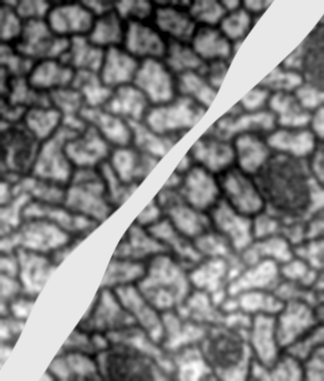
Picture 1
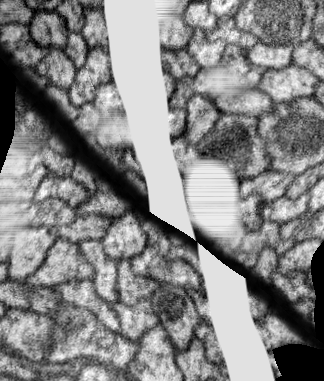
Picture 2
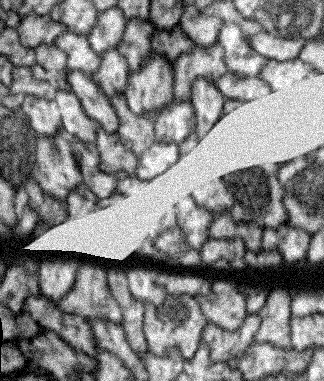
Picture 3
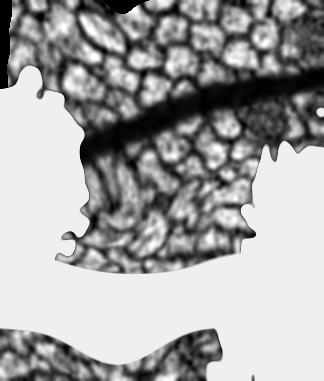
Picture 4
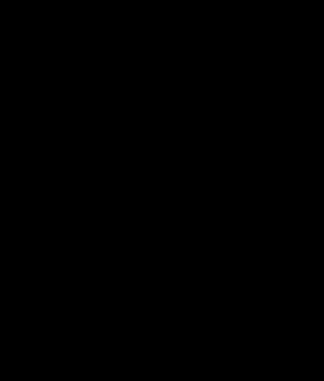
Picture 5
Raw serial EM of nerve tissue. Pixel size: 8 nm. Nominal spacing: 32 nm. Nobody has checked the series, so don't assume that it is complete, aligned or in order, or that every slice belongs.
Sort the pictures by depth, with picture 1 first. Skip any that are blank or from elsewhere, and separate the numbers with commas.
1, 4, 2, 3

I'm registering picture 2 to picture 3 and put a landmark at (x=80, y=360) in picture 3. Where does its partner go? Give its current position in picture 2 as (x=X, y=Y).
(x=43, y=328)

